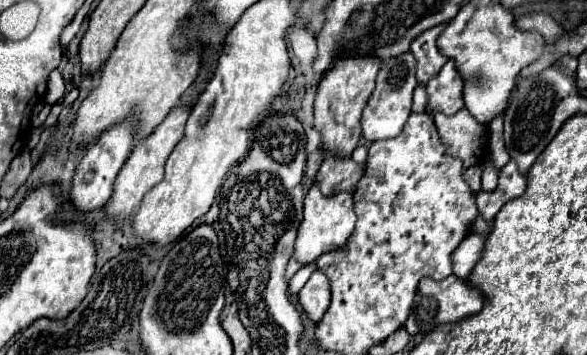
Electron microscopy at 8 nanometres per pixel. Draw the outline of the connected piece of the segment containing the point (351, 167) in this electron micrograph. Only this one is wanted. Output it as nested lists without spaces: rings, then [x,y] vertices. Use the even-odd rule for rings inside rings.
[[[330,153],[324,159],[320,171],[316,173],[316,183],[320,183],[324,195],[334,195],[336,191],[354,191],[360,177],[362,177],[360,163],[352,161],[350,157]]]

